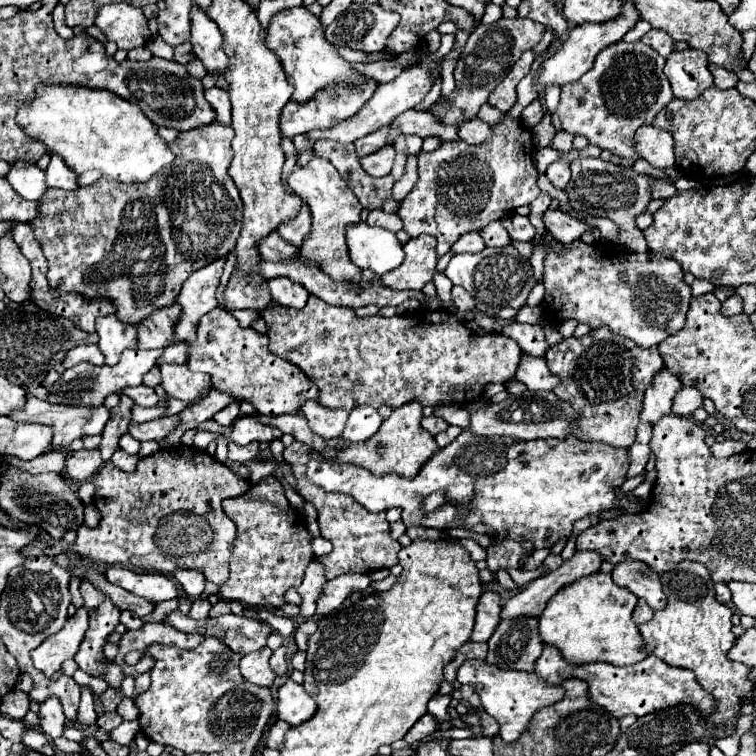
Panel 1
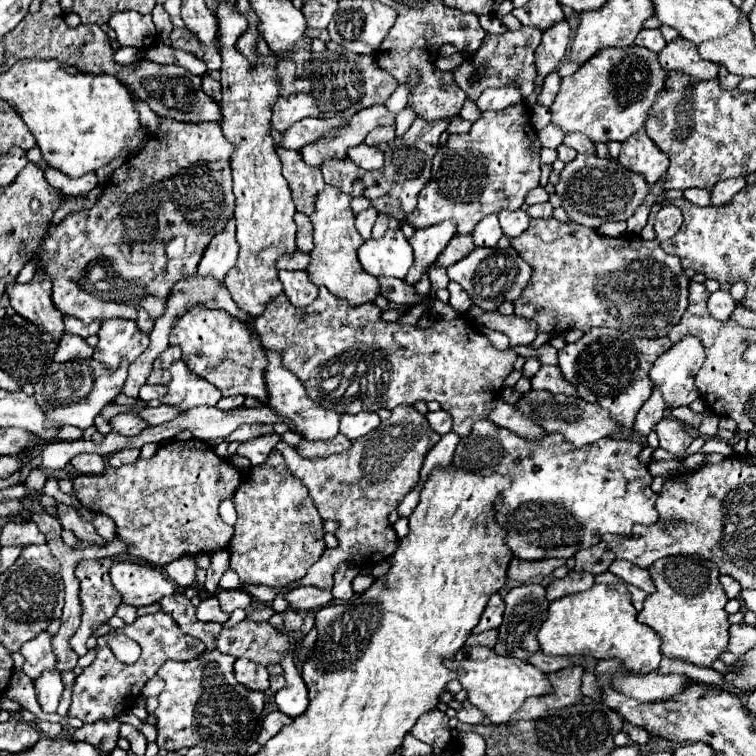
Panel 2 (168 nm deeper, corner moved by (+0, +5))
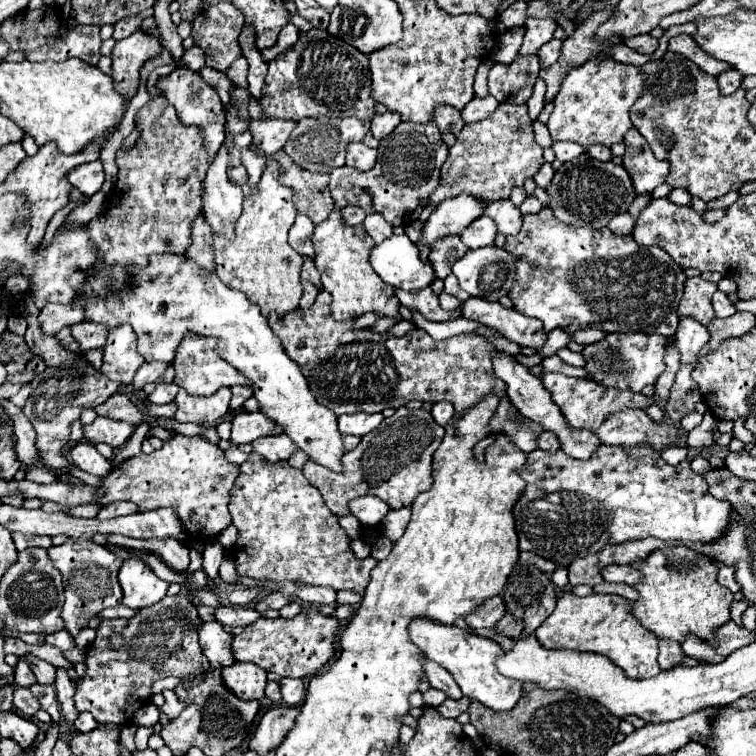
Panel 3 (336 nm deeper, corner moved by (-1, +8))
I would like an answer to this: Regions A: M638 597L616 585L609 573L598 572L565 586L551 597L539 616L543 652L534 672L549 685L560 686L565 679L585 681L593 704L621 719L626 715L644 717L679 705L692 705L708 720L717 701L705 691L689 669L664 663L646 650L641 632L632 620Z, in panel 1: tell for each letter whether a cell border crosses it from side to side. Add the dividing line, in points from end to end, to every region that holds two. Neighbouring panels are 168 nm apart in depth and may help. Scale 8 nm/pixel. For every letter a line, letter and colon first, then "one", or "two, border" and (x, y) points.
A: two, border (544, 645), (551, 644), (570, 664), (604, 661), (615, 665), (628, 665), (650, 654)

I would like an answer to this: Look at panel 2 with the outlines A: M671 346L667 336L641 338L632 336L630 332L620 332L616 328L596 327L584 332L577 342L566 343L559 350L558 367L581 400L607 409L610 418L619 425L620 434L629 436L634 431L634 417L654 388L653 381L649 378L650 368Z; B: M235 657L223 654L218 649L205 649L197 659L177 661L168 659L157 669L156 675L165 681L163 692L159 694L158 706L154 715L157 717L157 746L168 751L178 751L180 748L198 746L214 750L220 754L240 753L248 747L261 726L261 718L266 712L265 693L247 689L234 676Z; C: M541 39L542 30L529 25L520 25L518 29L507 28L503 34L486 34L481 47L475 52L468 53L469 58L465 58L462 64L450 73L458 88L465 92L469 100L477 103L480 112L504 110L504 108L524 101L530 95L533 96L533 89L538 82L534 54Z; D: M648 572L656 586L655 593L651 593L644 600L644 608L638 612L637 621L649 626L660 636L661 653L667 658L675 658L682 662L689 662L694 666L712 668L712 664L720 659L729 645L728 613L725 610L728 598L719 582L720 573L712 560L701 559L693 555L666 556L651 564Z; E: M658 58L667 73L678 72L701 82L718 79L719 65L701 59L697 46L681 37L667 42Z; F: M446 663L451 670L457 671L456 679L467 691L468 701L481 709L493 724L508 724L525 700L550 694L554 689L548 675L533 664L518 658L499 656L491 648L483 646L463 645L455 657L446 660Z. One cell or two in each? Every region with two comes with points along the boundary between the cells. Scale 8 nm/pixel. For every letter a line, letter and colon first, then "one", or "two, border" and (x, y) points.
A: one
B: one
C: two, border (524, 98), (517, 87), (517, 83), (512, 80), (497, 87), (487, 87), (476, 101)
D: one
E: one
F: one

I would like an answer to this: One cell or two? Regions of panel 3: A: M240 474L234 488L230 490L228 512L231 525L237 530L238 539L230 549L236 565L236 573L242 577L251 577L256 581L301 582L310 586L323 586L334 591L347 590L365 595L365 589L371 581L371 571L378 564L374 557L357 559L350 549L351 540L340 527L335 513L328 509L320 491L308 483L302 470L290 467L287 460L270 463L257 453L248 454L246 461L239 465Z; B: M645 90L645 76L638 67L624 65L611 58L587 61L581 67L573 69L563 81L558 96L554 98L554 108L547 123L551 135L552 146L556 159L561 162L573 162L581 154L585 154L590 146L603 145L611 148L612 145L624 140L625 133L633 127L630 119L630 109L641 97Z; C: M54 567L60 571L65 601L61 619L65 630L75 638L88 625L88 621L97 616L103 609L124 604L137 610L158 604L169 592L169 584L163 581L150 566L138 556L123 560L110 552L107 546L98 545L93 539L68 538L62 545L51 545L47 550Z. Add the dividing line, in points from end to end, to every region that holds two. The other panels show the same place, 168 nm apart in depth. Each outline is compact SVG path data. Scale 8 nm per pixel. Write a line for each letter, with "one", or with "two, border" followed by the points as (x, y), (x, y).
A: one
B: two, border (553, 142), (576, 142), (584, 150)
C: two, border (123, 560), (117, 573), (118, 584), (122, 591), (122, 603)

